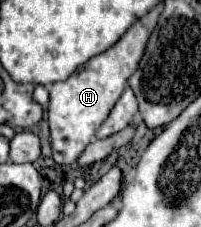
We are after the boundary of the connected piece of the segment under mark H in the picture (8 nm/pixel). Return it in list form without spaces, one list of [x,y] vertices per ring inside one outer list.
[[[144,19],[144,23],[136,21],[118,43],[114,43],[108,51],[92,57],[86,61],[80,69],[76,69],[66,81],[54,83],[50,89],[50,105],[48,105],[48,125],[50,125],[50,143],[52,143],[52,157],[60,165],[72,165],[80,153],[86,149],[86,145],[92,141],[94,133],[102,125],[102,121],[112,111],[114,103],[122,95],[128,77],[138,69],[138,63],[144,55],[146,41],[150,37],[150,27]]]

